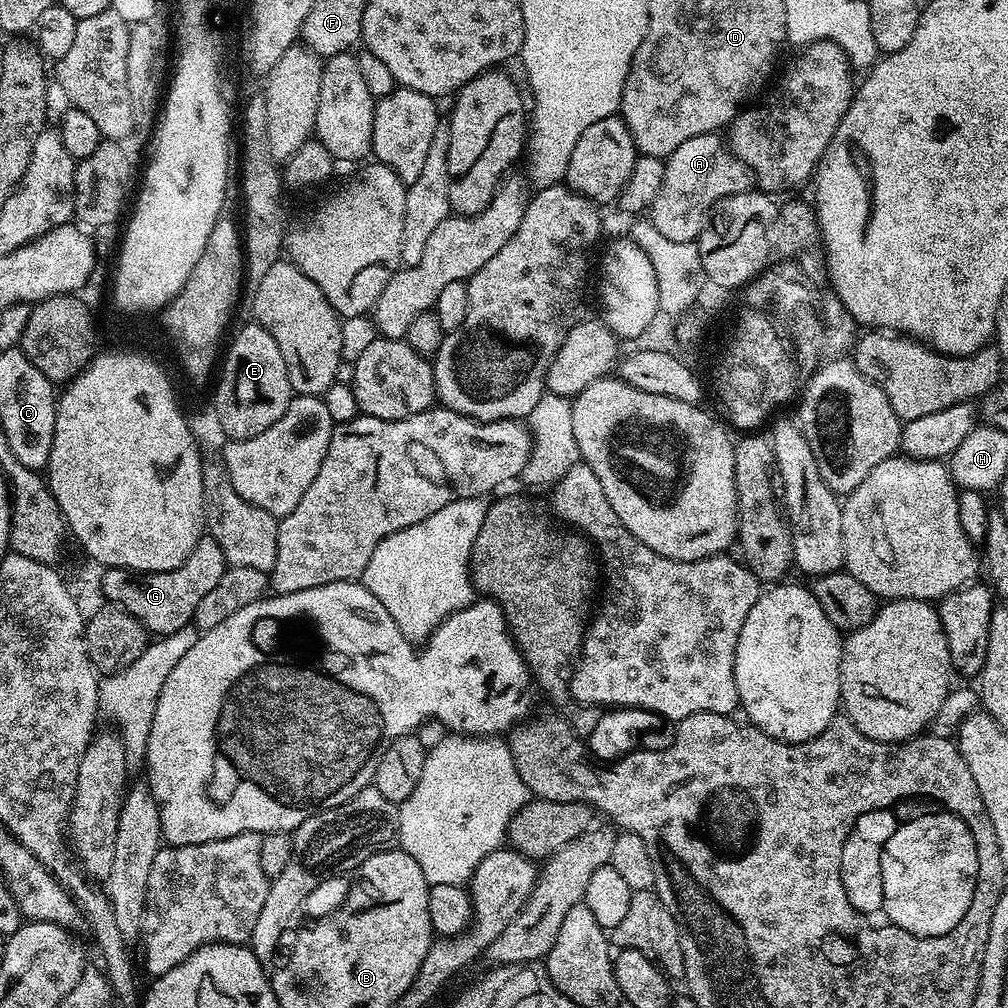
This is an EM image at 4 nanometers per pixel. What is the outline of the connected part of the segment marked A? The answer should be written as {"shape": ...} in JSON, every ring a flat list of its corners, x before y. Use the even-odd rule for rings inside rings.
{"shape":[[717,133,698,134,698,138,682,142,664,160,662,190,658,190,658,198,652,203,650,223,670,242,693,242,709,223,711,208,713,211,721,200,736,192,749,191,753,184,751,171,733,156,732,149]]}

